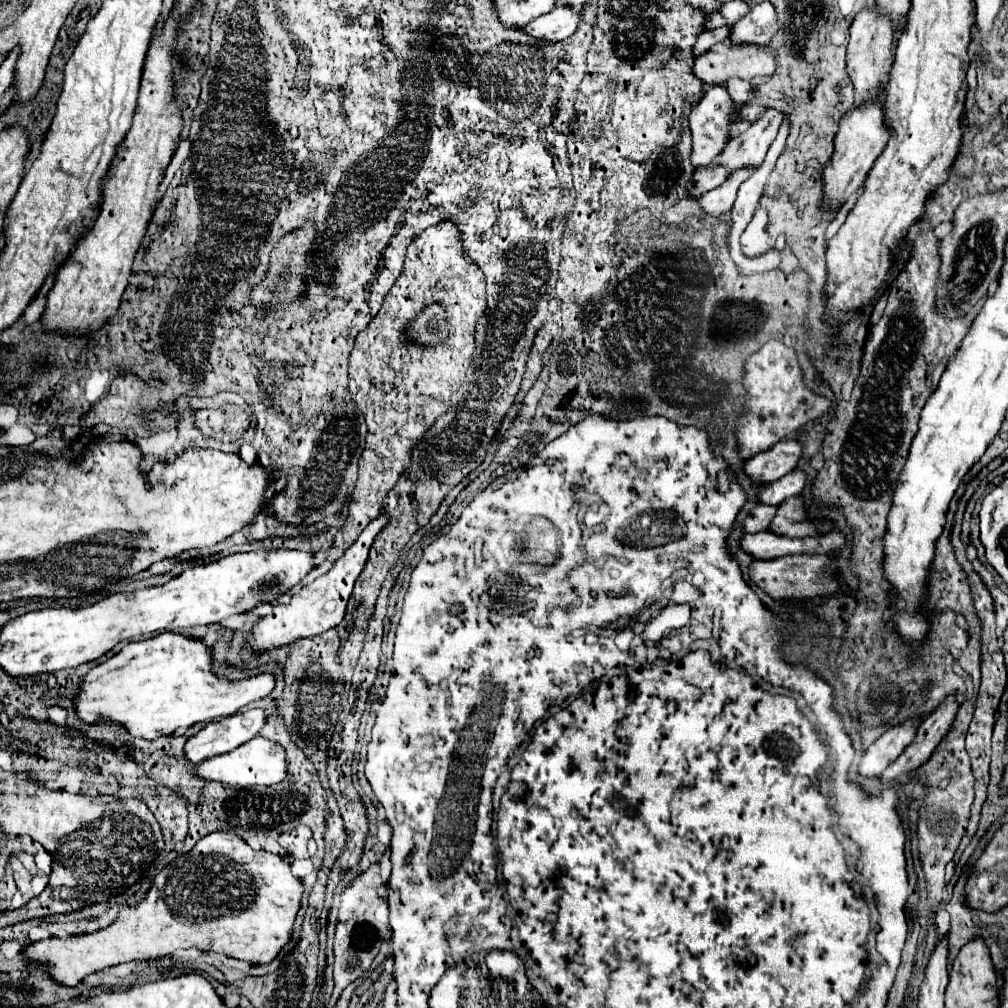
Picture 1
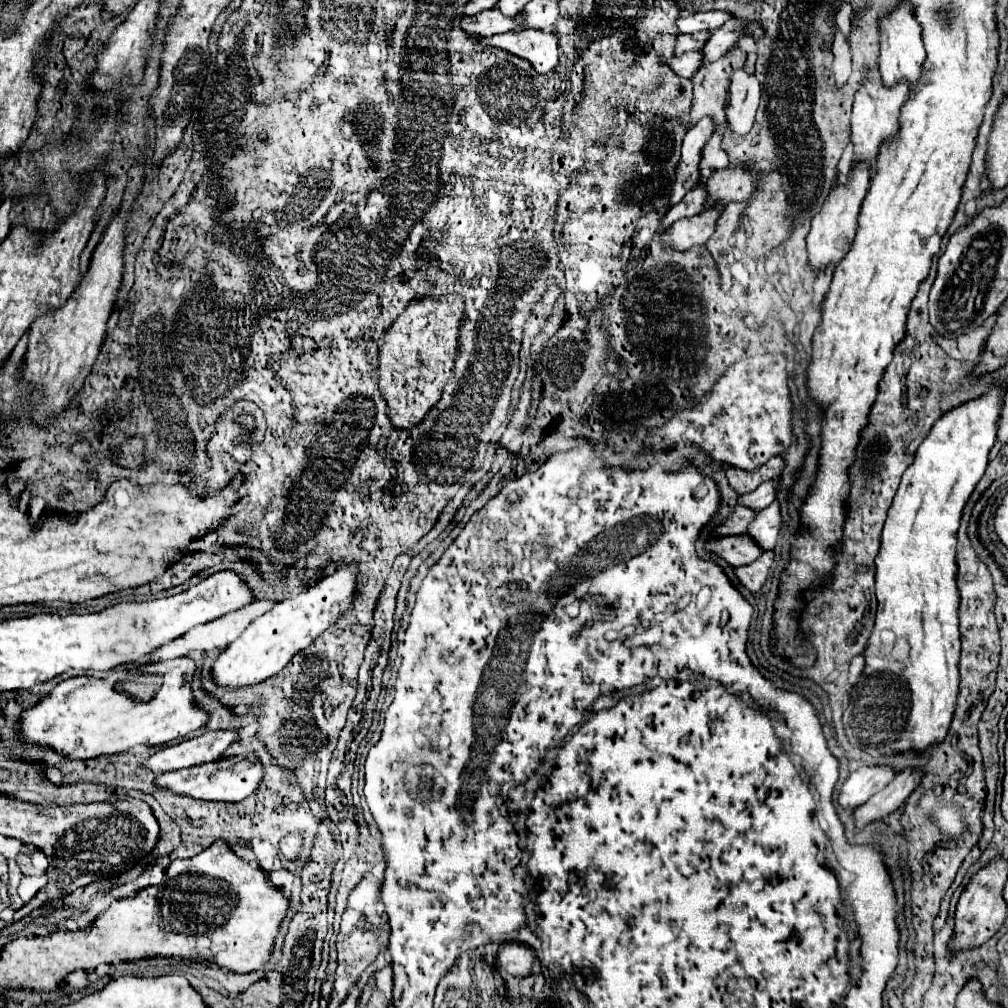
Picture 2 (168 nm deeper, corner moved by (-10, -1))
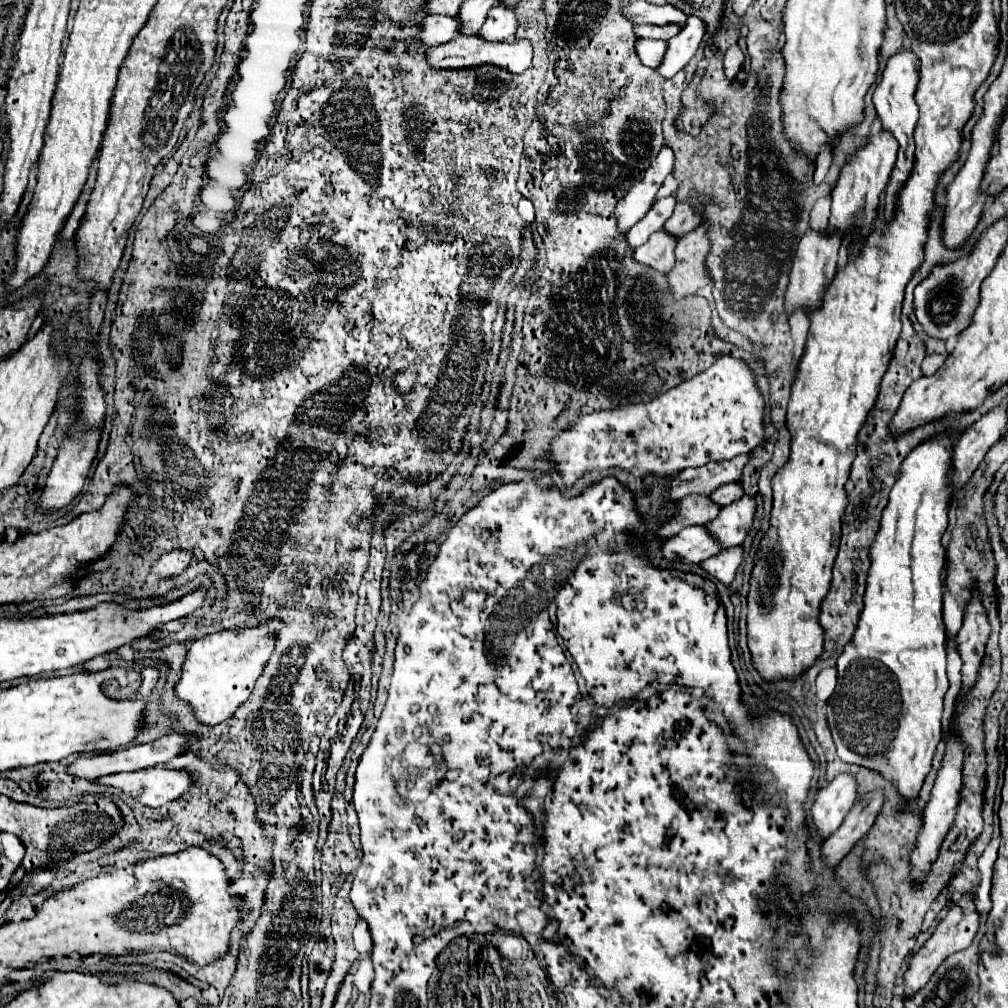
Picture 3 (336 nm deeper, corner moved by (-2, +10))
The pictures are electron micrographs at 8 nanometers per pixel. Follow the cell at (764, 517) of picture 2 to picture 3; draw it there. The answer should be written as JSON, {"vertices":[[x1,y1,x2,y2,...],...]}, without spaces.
{"vertices":[[743,496,737,502,731,502,721,508,719,518,705,524,707,530,723,544,723,546,739,546,745,542,755,518,755,498]]}

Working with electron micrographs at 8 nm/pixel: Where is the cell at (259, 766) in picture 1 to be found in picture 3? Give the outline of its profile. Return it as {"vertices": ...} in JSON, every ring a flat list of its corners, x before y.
{"vertices":[[151,768,137,772,119,772,99,778,101,784,117,786,149,808,159,808,181,798,195,784,191,772,173,768]]}

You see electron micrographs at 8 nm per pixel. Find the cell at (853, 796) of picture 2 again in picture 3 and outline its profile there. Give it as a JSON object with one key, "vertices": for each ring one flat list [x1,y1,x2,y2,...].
{"vertices":[[849,772,835,776,827,786,819,790,817,800,811,808,811,818,823,838,833,834,841,826,845,814,851,810,855,800,855,776]]}

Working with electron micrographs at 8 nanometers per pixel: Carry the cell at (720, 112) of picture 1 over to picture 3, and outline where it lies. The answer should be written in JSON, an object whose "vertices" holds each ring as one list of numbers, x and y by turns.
{"vertices":[[663,146,661,152,657,154,657,158,651,162,651,168,647,170,647,174,643,176,643,180,639,180,629,192,627,196,617,204,617,220,619,220,619,232,625,234,635,222,639,222,653,206,657,190,663,186,663,180,673,174,673,150]]}

